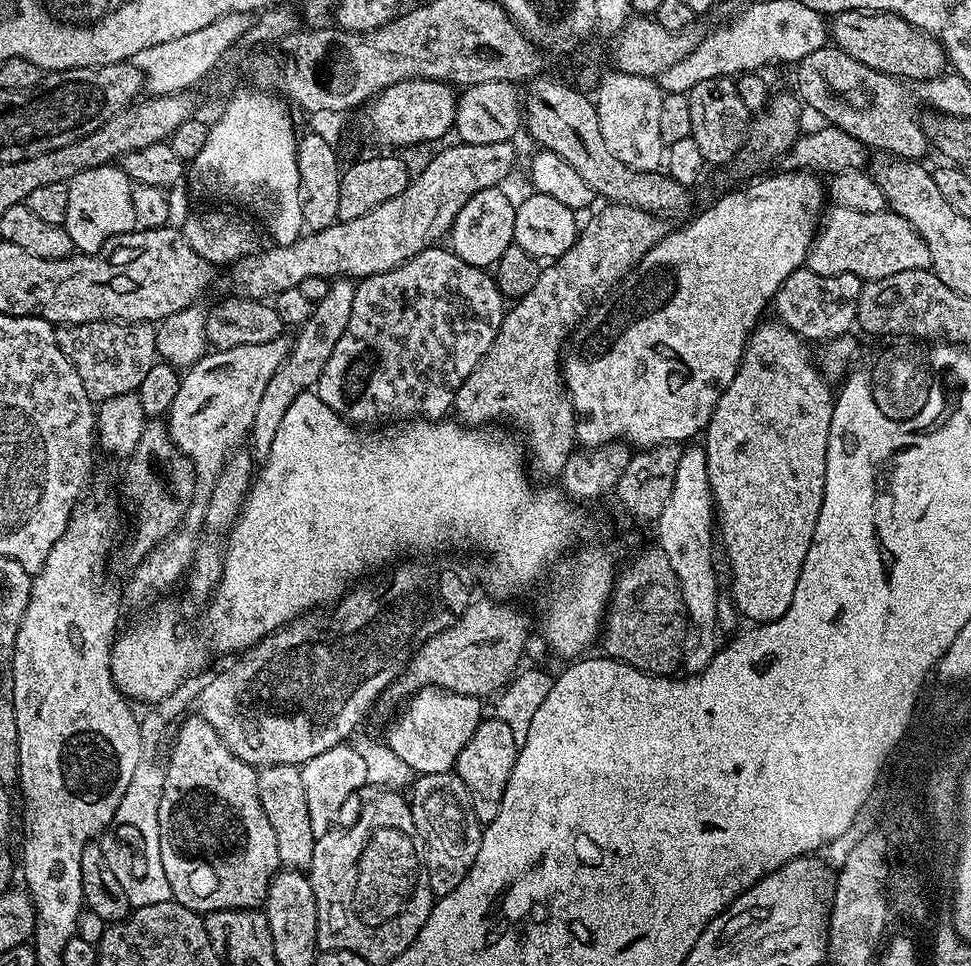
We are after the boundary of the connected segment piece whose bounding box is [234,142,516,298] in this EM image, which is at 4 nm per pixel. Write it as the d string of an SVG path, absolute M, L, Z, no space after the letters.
M455 142L444 148L420 173L413 175L408 181L406 190L386 202L382 206L374 206L370 214L362 214L362 218L340 220L317 232L309 231L301 235L292 244L278 244L265 247L235 265L236 280L244 287L243 295L248 298L274 298L282 290L298 288L305 278L363 278L394 270L405 264L410 258L417 256L422 250L433 247L437 242L449 235L452 223L458 218L458 210L478 192L486 188L503 185L504 179L512 172L512 163L516 160L516 152L509 142L493 144L466 144Z

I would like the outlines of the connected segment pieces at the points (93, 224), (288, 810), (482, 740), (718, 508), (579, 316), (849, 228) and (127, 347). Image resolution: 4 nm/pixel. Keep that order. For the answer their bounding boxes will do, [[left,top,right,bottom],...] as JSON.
[[64,163,136,254],[257,764,317,870],[454,718,518,825],[702,322,834,625],[454,203,666,482],[806,206,932,282],[56,320,158,402]]

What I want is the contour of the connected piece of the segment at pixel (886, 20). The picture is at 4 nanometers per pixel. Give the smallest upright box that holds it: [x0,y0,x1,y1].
[830,12,949,82]

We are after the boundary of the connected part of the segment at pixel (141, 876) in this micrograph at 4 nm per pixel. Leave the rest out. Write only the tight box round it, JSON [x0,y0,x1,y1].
[98,758,172,908]

